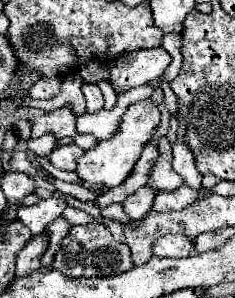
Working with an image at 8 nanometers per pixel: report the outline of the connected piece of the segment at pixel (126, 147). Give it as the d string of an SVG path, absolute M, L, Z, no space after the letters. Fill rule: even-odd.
M141 100L133 106L129 106L129 110L125 112L121 124L119 124L119 132L109 138L109 140L101 140L95 148L87 150L81 158L77 158L77 176L83 182L91 182L91 184L103 184L107 188L119 186L121 182L125 182L125 178L129 176L129 172L133 170L135 162L139 160L143 146L151 140L151 136L155 134L155 128L159 124L159 108L151 102L151 100Z

